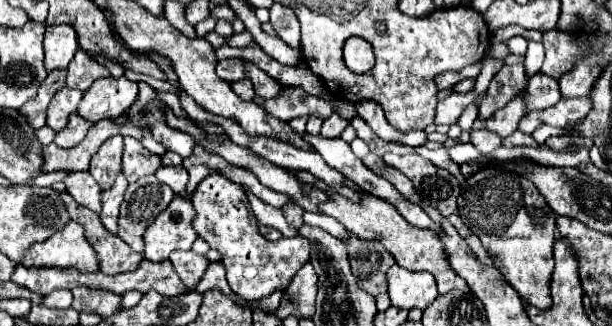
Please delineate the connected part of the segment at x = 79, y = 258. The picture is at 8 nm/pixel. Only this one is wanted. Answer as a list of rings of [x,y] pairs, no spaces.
[[[69,221],[61,231],[25,251],[23,267],[75,267],[81,273],[99,271],[99,257],[85,237],[85,229]]]

